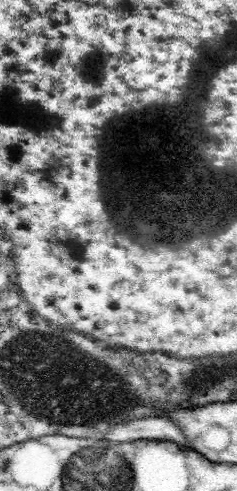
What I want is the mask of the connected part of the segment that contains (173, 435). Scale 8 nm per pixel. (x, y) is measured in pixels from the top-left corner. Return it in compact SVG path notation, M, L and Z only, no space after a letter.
M146 417L128 423L112 425L104 438L114 443L133 442L148 439L150 441L171 441L181 447L190 447L190 440L182 432L180 424L170 417Z

